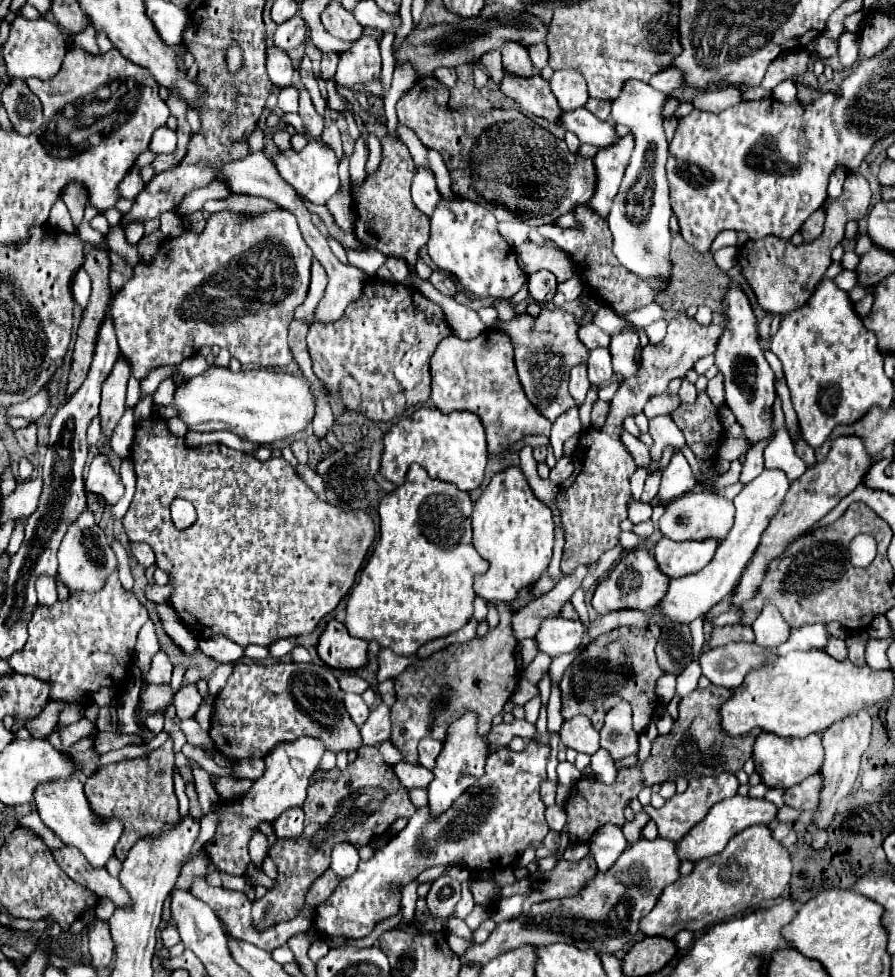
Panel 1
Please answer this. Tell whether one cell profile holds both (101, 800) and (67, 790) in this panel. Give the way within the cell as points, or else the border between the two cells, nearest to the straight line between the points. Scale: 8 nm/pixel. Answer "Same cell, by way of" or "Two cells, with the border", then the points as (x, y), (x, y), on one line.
Two cells, with the border (84, 779), (84, 791), (87, 793), (90, 807), (93, 807), (94, 811), (102, 819), (120, 818), (124, 824), (124, 832), (116, 845), (115, 856)

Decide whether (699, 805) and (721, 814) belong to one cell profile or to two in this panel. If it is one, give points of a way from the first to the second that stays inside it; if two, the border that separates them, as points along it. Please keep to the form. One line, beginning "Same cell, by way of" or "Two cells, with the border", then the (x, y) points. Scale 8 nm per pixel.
Two cells, with the border (681, 840), (704, 817), (708, 816), (708, 811), (711, 811), (711, 808), (716, 806), (716, 803), (723, 802), (724, 799), (732, 798), (737, 794)

